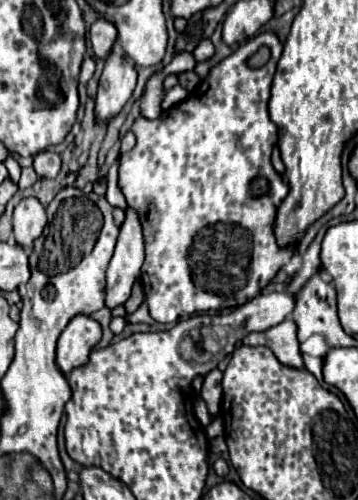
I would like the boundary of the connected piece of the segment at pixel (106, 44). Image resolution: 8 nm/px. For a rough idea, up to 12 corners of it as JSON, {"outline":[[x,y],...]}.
{"outline":[[97,18],[89,28],[95,56],[105,58],[117,40],[117,28]]}

